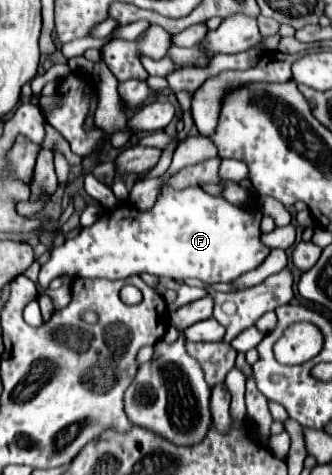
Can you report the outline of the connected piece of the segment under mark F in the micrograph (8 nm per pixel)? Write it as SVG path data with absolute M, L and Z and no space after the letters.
M189 187L183 191L167 189L157 197L157 203L153 205L151 211L139 211L135 205L125 201L117 209L103 213L101 219L91 227L83 227L75 239L67 239L61 247L55 247L49 261L41 265L39 283L41 287L47 287L55 277L61 275L125 279L129 275L139 273L151 273L157 277L169 277L177 281L195 277L207 285L221 281L231 283L245 275L247 271L257 269L271 253L269 247L265 247L259 239L261 237L259 221L261 213L247 215L245 211L239 211L239 207L229 205L223 197L207 195L199 187Z

